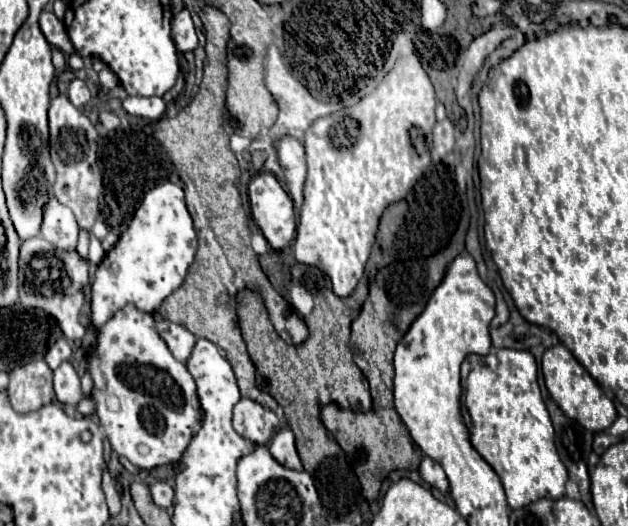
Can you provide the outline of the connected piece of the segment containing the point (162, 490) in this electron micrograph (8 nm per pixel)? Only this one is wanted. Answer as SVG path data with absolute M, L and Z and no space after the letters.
M157 481L151 485L151 495L157 507L161 509L169 509L173 505L173 487L165 481Z

